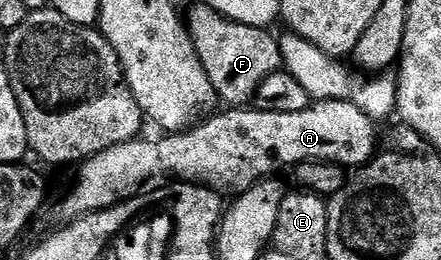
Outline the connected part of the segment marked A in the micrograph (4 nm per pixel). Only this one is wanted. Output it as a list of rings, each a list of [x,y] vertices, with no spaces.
[[[322,99],[302,109],[302,113],[270,113],[237,107],[224,109],[221,115],[207,119],[185,130],[182,137],[160,137],[164,139],[157,143],[147,143],[146,140],[136,137],[106,149],[101,155],[92,156],[79,168],[80,176],[77,177],[72,192],[60,203],[61,220],[79,219],[81,215],[89,215],[91,211],[105,211],[114,205],[125,203],[127,199],[145,194],[153,186],[152,182],[164,185],[172,180],[183,181],[209,187],[221,197],[235,197],[246,193],[246,189],[250,189],[260,180],[279,176],[279,171],[291,172],[303,163],[337,163],[345,169],[359,169],[371,163],[378,155],[377,124],[366,112],[346,99]]]

